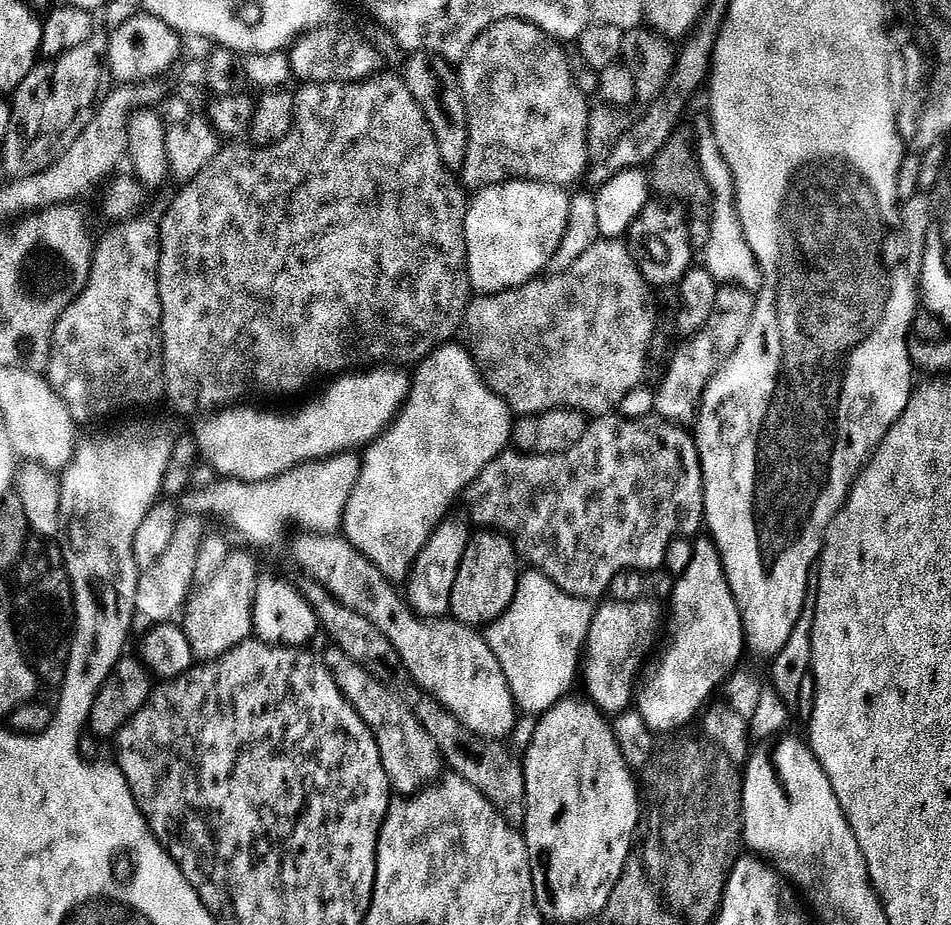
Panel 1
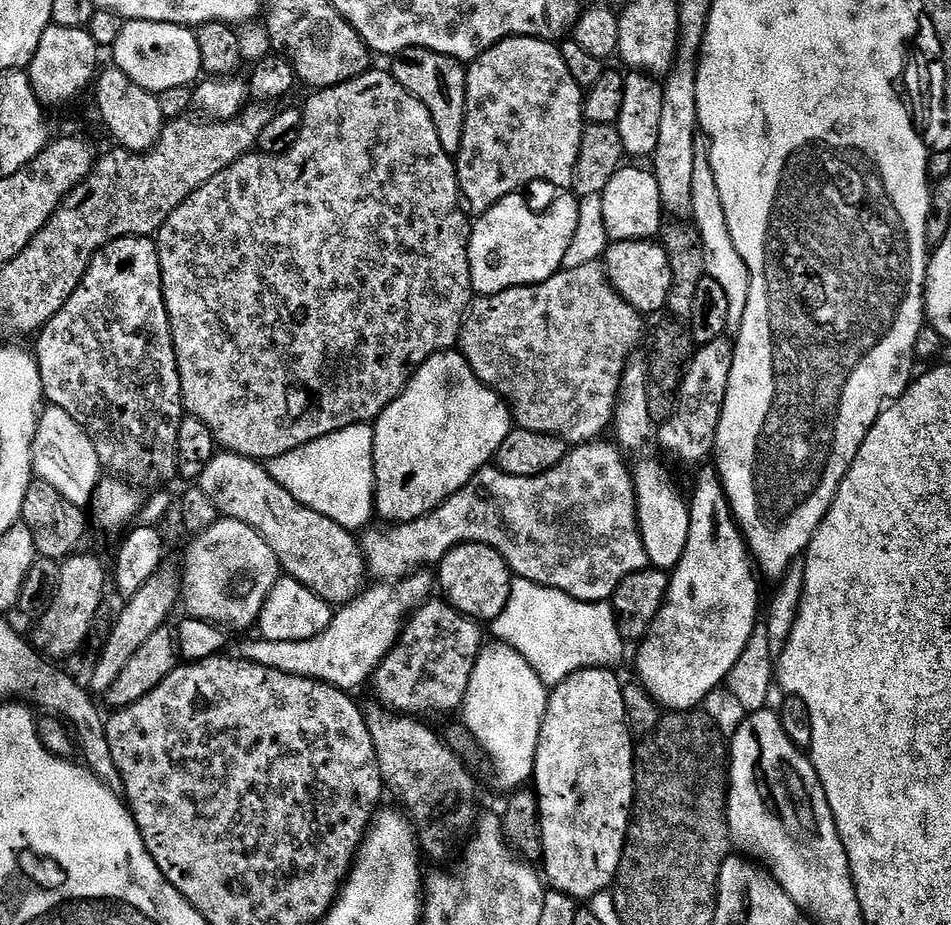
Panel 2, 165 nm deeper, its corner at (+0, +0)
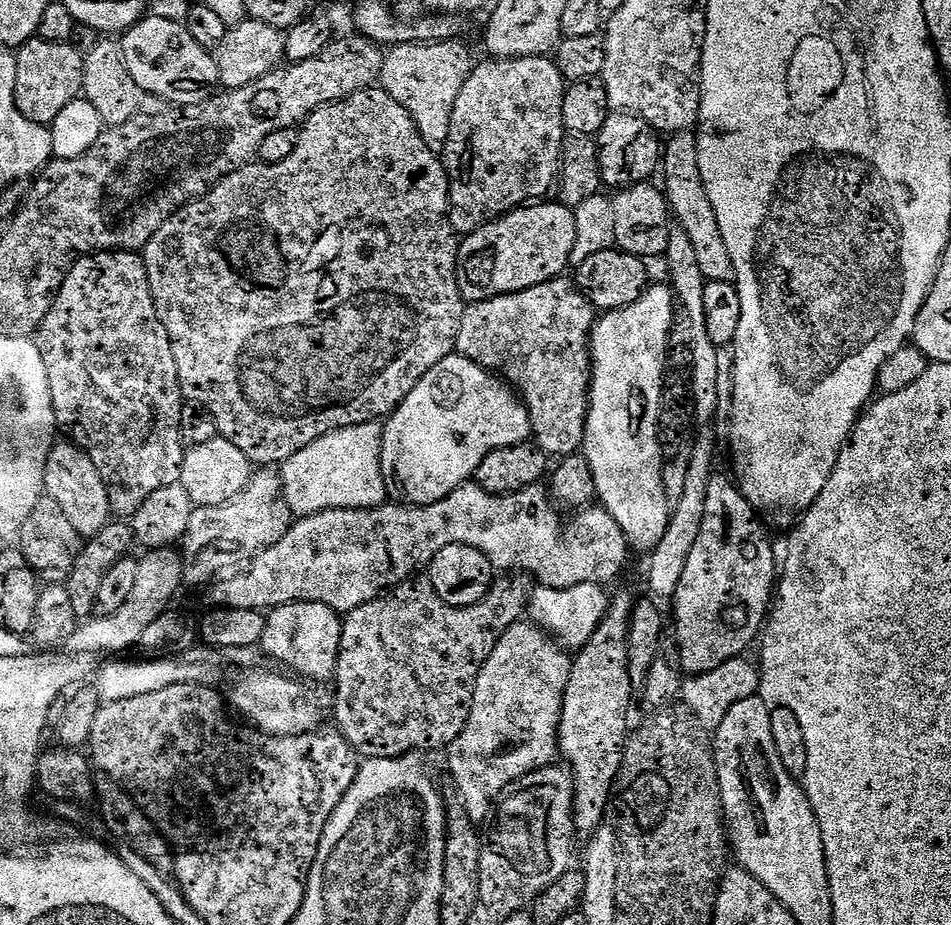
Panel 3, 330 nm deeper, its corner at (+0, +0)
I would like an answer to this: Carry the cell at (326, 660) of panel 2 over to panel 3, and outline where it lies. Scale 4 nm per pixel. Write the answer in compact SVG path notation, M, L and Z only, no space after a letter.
M197 646L177 656L158 656L155 658L113 658L107 664L101 664L94 677L94 691L104 704L122 702L126 698L136 698L138 694L154 694L157 690L166 690L170 686L187 684L219 685L219 680L231 668L252 670L262 660L256 648L210 648Z

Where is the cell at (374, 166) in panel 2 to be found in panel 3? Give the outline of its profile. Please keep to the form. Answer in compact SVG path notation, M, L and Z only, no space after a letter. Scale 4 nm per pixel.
M379 86L364 88L345 100L319 108L304 121L298 150L294 150L286 162L253 162L222 178L205 196L179 208L142 249L154 306L174 350L180 393L185 401L193 400L206 406L206 410L214 414L217 433L234 442L256 466L279 466L298 454L298 450L310 446L310 442L339 428L371 420L383 421L425 374L438 366L442 358L456 352L456 339L466 307L456 277L459 253L460 240L452 229L448 171L444 169L444 161L426 146L408 111Z

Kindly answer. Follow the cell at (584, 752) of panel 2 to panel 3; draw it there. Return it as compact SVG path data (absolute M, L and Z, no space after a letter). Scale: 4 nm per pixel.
M628 592L613 595L608 601L608 615L594 630L594 638L586 642L586 646L575 653L570 670L570 682L566 686L566 694L562 702L560 715L560 735L558 752L563 763L572 774L574 786L573 812L576 814L576 830L581 837L591 837L593 832L605 823L604 811L609 811L610 801L614 796L614 785L620 775L620 764L624 760L624 746L630 735L628 728L628 707L632 704L634 689L630 682L628 669L628 619L632 617L634 596Z

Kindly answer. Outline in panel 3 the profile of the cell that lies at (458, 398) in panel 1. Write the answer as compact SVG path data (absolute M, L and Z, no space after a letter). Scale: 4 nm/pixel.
M447 356L387 417L380 451L384 491L401 504L433 504L469 483L486 454L523 444L531 434L528 409L501 377L465 356Z

